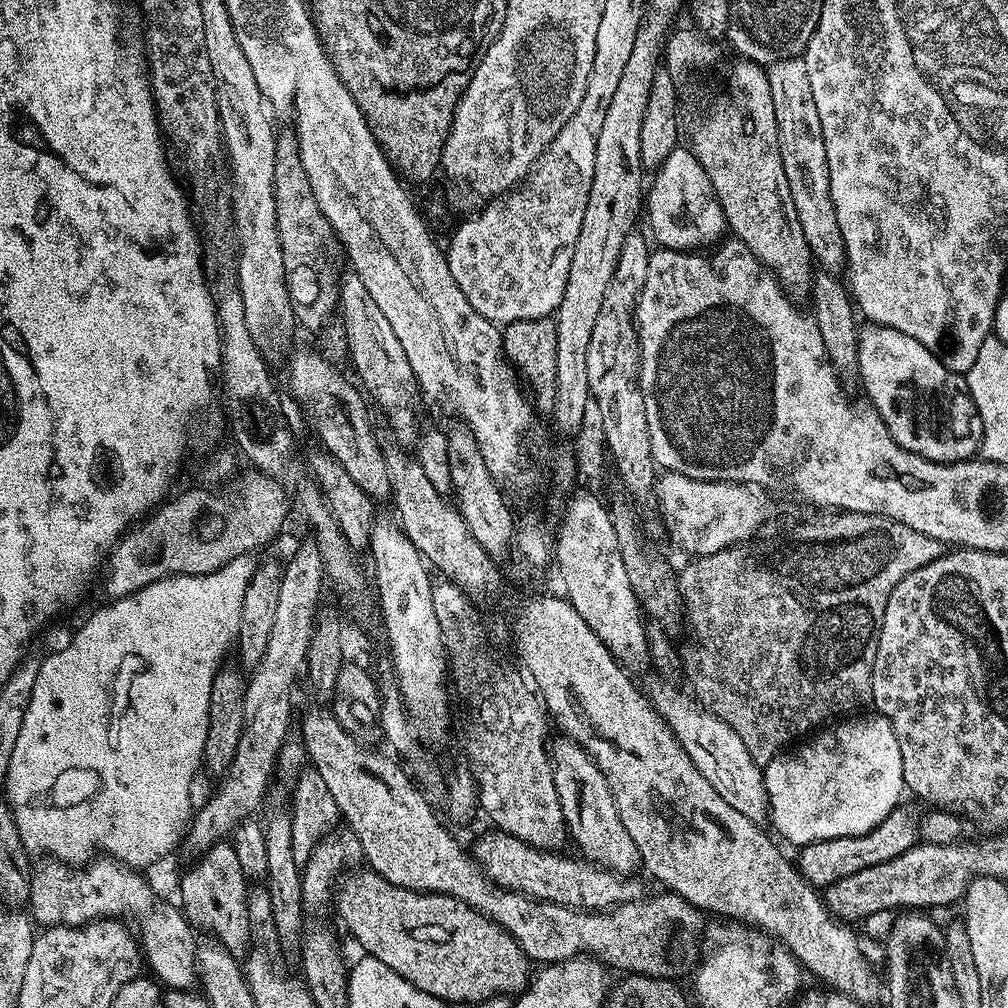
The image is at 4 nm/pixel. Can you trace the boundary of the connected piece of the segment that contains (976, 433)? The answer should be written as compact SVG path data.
M865 323L859 329L860 341L858 342L858 366L860 367L859 383L864 383L863 395L867 397L872 405L878 410L878 414L886 422L886 426L890 430L890 434L894 438L894 442L898 442L900 447L917 452L922 458L933 460L939 464L957 464L963 460L971 460L980 451L980 440L984 437L982 430L982 418L978 414L978 410L972 401L972 395L968 389L968 381L961 373L951 372L938 357L930 350L926 350L926 346L922 346L922 342L918 342L918 338L910 338L910 334L902 334L902 330L894 330L887 328L881 324Z

